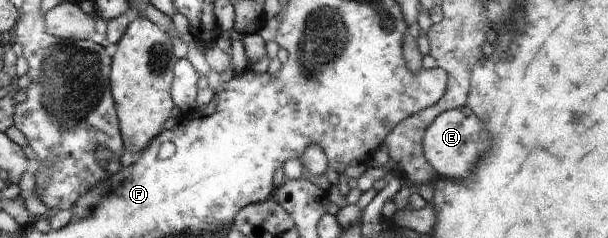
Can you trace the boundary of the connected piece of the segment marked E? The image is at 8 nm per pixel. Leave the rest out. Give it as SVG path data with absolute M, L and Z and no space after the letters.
M465 105L461 109L444 111L429 124L423 137L423 155L439 177L467 179L471 169L475 169L479 155L485 151L485 143L487 143L485 125Z

